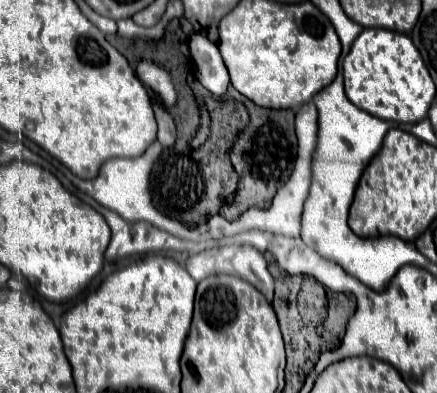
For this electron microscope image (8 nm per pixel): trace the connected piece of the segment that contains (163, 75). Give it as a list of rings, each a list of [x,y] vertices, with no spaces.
[[[143,60],[137,66],[137,76],[141,78],[143,84],[147,84],[161,100],[167,108],[171,108],[175,104],[175,90],[171,84],[171,78],[167,76],[167,72],[163,72],[159,66],[155,66],[153,62]]]

